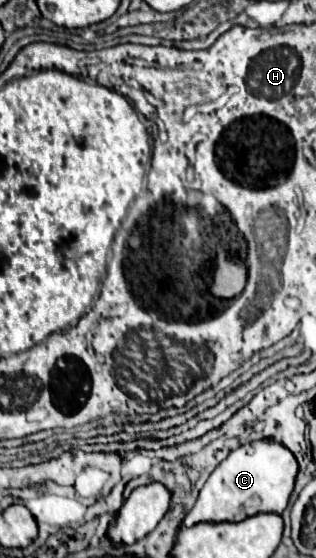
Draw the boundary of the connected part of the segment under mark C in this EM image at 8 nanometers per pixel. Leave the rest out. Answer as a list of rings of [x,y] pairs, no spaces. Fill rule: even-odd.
[[[256,441],[252,445],[242,445],[240,449],[232,451],[208,477],[206,485],[202,487],[196,505],[190,509],[190,513],[182,519],[180,527],[194,527],[198,523],[224,523],[224,521],[244,521],[248,517],[254,517],[258,513],[282,513],[288,505],[290,493],[294,489],[294,479],[296,479],[296,459],[284,445],[276,445],[276,441]]]

